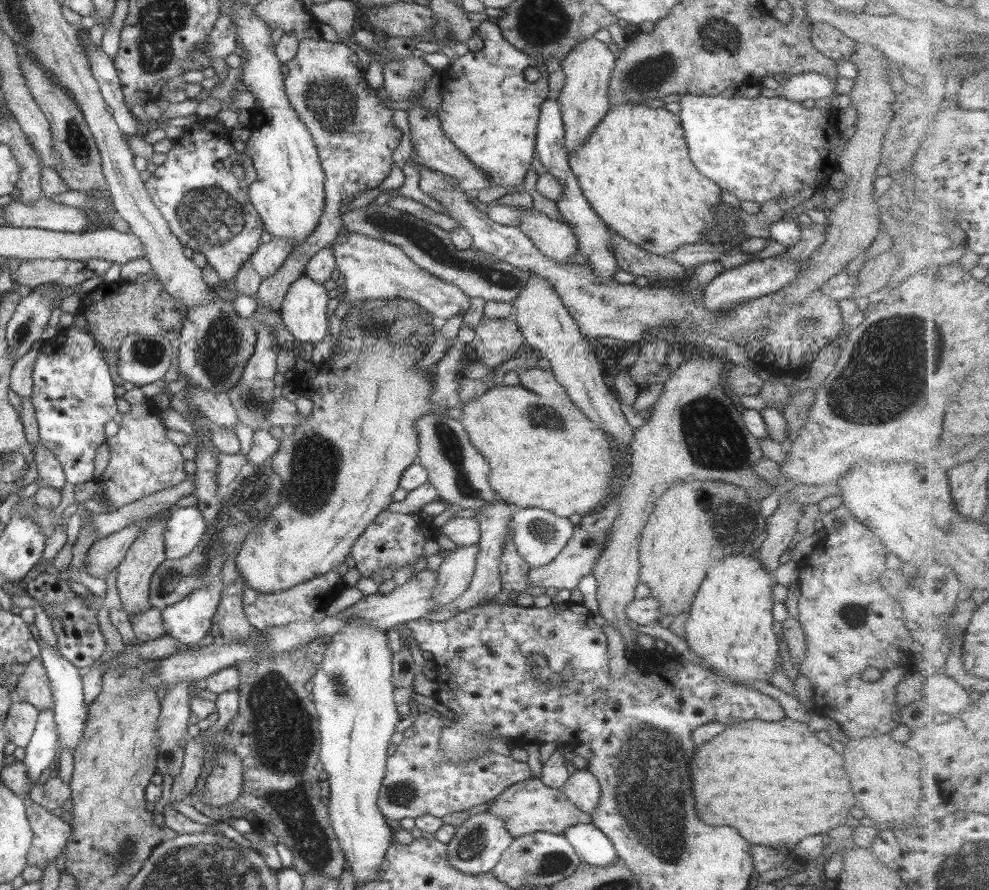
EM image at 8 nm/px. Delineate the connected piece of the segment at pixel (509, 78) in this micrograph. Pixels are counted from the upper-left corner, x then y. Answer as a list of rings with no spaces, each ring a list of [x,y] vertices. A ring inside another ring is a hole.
[[[490,19],[480,22],[475,30],[483,40],[484,47],[479,51],[468,51],[464,56],[451,60],[450,65],[439,73],[441,80],[440,89],[443,98],[440,108],[437,110],[438,118],[440,119],[444,134],[454,143],[454,146],[456,146],[458,150],[461,150],[463,156],[466,156],[474,166],[478,166],[482,172],[486,172],[486,174],[490,176],[488,177],[488,180],[490,180],[488,188],[498,188],[498,186],[502,186],[502,188],[514,188],[514,190],[518,190],[518,188],[522,186],[522,182],[524,182],[526,172],[532,167],[532,160],[536,155],[535,138],[537,137],[538,118],[540,118],[540,108],[543,102],[546,102],[546,99],[550,98],[550,92],[548,91],[548,77],[550,74],[546,70],[546,63],[538,62],[538,60],[528,56],[528,54],[520,52],[518,48],[514,48],[514,46],[503,37],[502,30],[500,30],[500,27],[494,20]],[[526,68],[536,68],[536,70],[540,72],[540,77],[535,82],[529,82],[526,77],[524,77],[524,70],[526,70]]]

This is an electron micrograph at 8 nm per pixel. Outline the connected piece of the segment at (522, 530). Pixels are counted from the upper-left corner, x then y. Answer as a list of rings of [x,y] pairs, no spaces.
[[[521,507],[512,515],[512,540],[519,555],[530,564],[530,569],[543,568],[562,552],[572,538],[574,527],[568,518],[552,514],[548,510],[542,510],[540,507]]]

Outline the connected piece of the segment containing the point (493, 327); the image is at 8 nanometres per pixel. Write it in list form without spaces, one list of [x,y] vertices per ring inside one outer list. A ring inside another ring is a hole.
[[[483,317],[474,329],[475,338],[469,343],[484,366],[497,367],[515,357],[525,342],[514,318]]]

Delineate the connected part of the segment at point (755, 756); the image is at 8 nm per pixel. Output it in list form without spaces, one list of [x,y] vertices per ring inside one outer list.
[[[787,717],[778,722],[756,719],[727,726],[722,734],[698,746],[690,774],[700,820],[710,826],[734,826],[750,844],[772,848],[794,846],[806,836],[822,834],[844,824],[844,816],[848,816],[856,798],[852,798],[848,774],[840,768],[844,760],[816,735],[806,723]]]

